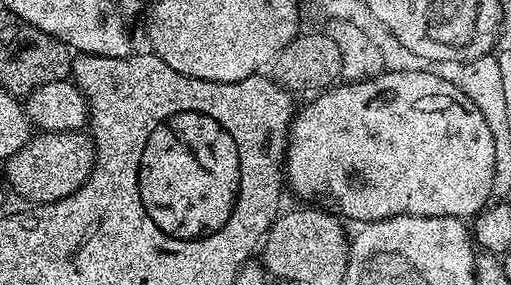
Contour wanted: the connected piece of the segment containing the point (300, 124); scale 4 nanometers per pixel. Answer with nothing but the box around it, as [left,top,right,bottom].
[285,70,494,225]

